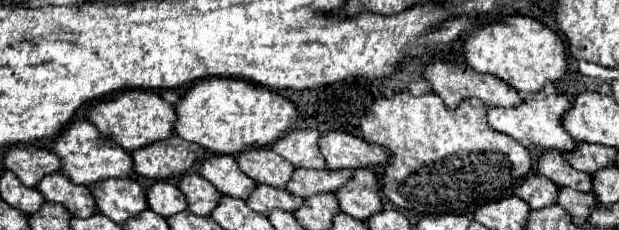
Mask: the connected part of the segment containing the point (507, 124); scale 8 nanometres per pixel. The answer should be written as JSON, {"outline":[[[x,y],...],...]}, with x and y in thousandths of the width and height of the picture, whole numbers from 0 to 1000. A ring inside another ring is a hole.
{"outline":[[[864,404],[864,413],[855,413],[835,465],[787,465],[787,526],[790,526],[790,552],[832,596],[845,630],[868,630],[874,648],[897,648],[903,665],[922,665],[929,657],[932,622],[910,552],[910,500],[919,474],[922,474],[922,448],[910,413]]]}

